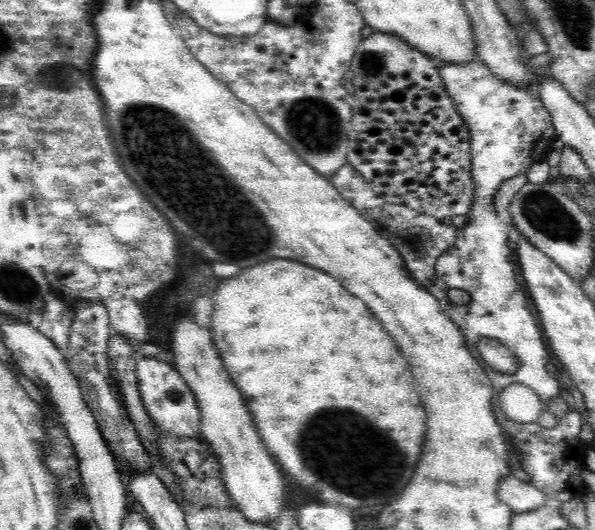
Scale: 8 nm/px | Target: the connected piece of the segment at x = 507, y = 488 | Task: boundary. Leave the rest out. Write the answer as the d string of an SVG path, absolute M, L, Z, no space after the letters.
M512 474L502 478L497 487L497 496L502 503L509 505L514 513L532 511L545 504L547 495Z

